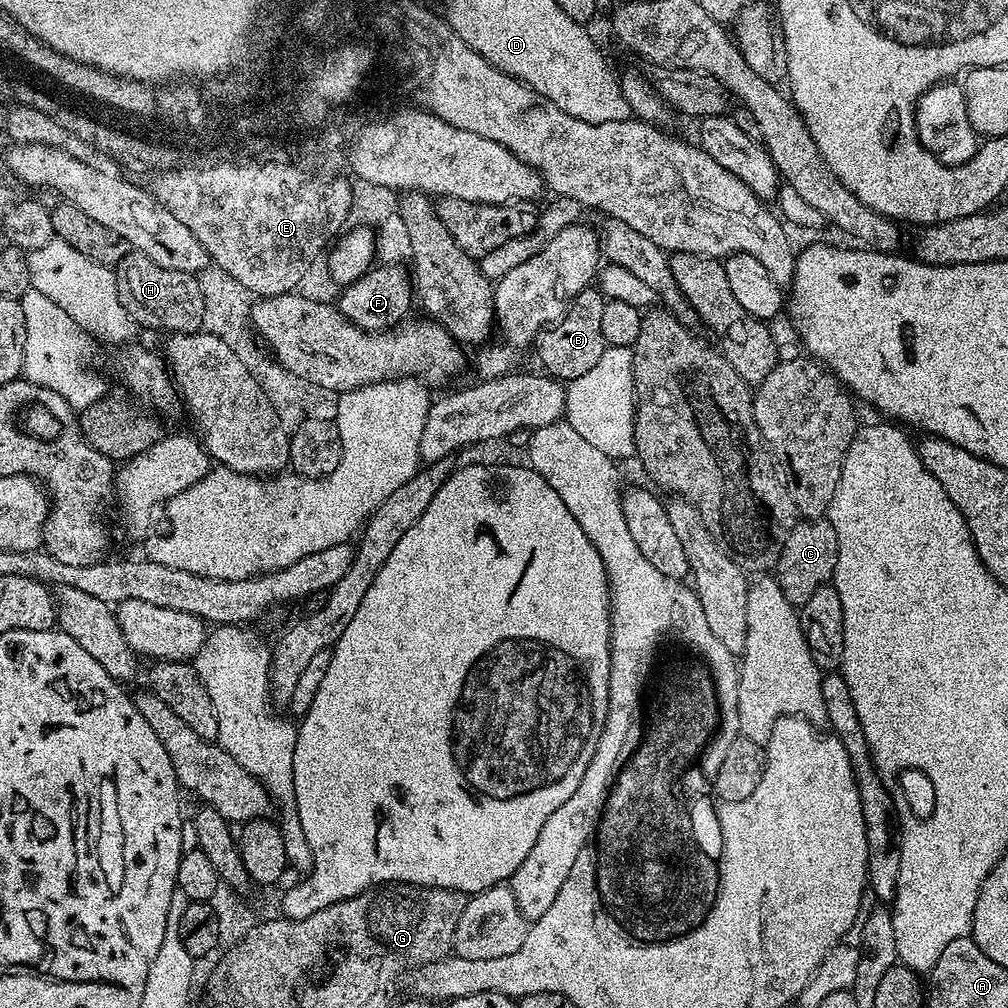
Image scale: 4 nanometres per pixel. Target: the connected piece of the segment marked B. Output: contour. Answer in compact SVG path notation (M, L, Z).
M589 286L572 300L566 314L555 324L544 329L534 341L536 356L545 373L554 380L569 382L582 377L597 365L605 350L602 338L602 306L606 297L595 287Z

